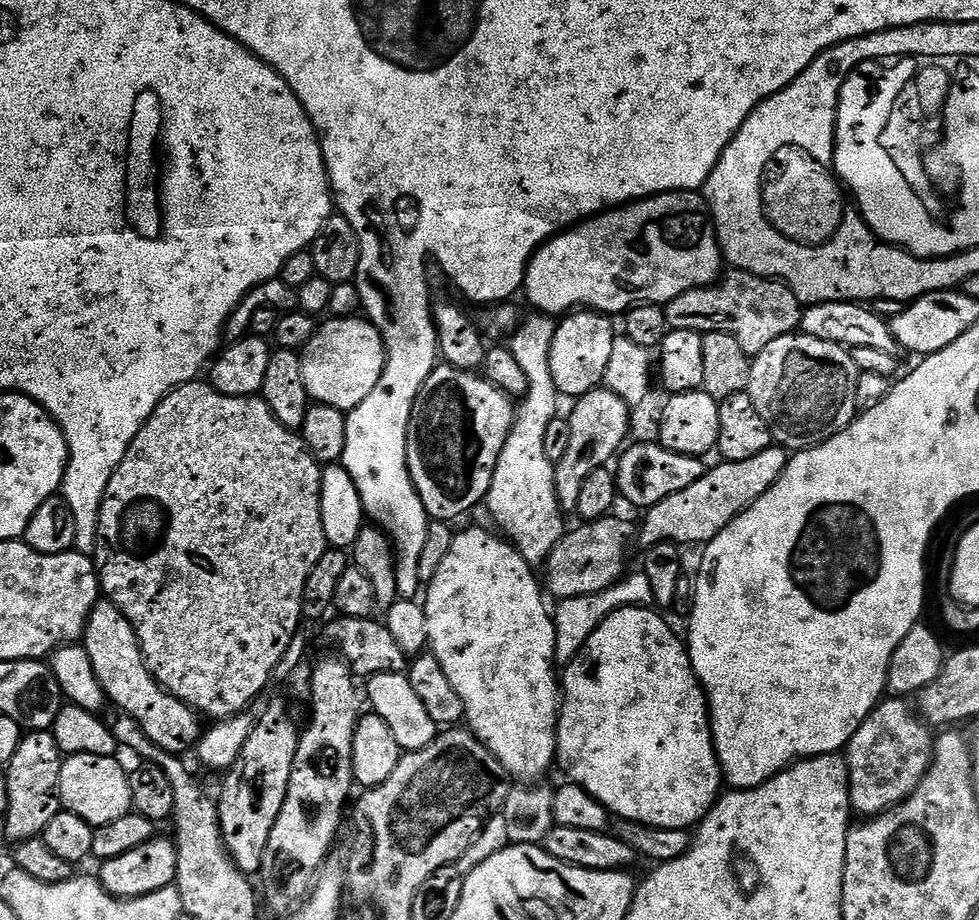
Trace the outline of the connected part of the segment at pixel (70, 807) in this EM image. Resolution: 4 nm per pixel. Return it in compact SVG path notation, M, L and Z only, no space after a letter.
M74 754L67 757L60 775L60 802L63 811L78 814L93 829L106 826L106 822L129 815L132 812L129 773L119 764L116 756L98 754Z

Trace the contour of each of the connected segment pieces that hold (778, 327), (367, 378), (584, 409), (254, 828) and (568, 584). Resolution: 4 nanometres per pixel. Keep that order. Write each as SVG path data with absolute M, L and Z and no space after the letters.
M728 270L715 284L704 288L691 288L686 294L663 305L669 329L705 332L725 332L738 338L738 346L754 358L770 342L791 336L800 327L802 305L800 299L788 289L783 280L756 276L753 272Z
M332 318L329 324L321 323L316 332L310 338L310 342L300 352L302 362L302 378L306 382L306 390L309 397L315 403L334 406L345 414L360 405L378 386L378 378L382 378L384 369L384 339L380 337L380 331L372 325L372 321L367 318Z
M605 386L590 390L575 401L572 413L566 416L570 426L570 443L566 454L556 466L556 498L565 513L575 513L578 506L578 490L594 470L611 465L614 457L625 447L629 439L628 427L632 424L629 404Z
M272 700L264 713L259 713L242 754L227 769L224 789L218 795L220 833L234 866L245 874L259 873L264 867L264 855L270 830L282 814L290 774L294 770L294 754L300 745L300 732L280 700Z
M605 518L602 520L590 520L581 523L581 528L565 531L563 538L554 546L554 550L542 565L542 584L549 593L556 595L557 601L578 598L579 596L593 596L596 592L601 592L612 587L625 575L624 555L628 552L628 528L620 520Z

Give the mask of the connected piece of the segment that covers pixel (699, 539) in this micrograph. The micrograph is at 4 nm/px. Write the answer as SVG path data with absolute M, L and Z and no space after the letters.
M773 446L762 450L762 454L754 454L754 458L745 458L743 462L716 462L698 478L686 486L686 490L678 490L678 494L670 494L670 498L662 498L662 502L643 513L644 525L640 528L640 540L644 546L671 542L677 546L684 544L700 544L707 546L738 514L742 514L751 504L758 502L774 482L786 470L790 459L787 448Z

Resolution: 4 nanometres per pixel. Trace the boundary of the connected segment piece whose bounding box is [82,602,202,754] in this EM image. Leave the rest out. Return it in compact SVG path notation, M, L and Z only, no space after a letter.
M97 602L92 607L88 616L88 624L84 628L82 647L86 654L90 654L90 662L94 662L94 674L98 674L98 682L102 686L105 697L112 700L120 707L119 711L125 716L134 718L138 726L151 740L173 754L184 754L184 751L191 749L199 741L202 735L201 717L192 711L189 704L183 704L180 699L166 691L156 679L153 678L151 670L146 666L143 654L140 653L140 643L136 637L136 631L132 629L132 623L123 616L111 602Z

